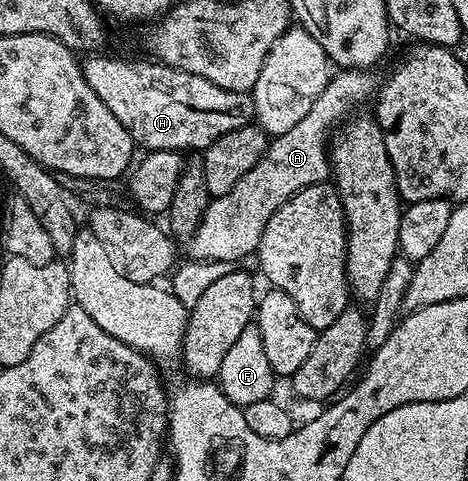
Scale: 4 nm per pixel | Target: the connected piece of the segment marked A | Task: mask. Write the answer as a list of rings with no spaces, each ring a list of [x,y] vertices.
[[[344,68],[336,73],[329,77],[326,88],[322,88],[318,100],[314,100],[314,104],[310,104],[310,112],[306,114],[305,119],[298,120],[298,124],[294,124],[294,128],[290,128],[290,132],[275,135],[269,141],[262,160],[258,160],[258,164],[254,164],[254,168],[250,168],[250,172],[246,172],[246,176],[242,176],[242,180],[238,180],[238,184],[234,184],[234,188],[230,188],[230,192],[226,192],[221,198],[212,198],[209,201],[196,230],[187,239],[187,257],[189,259],[228,261],[236,264],[239,263],[239,258],[244,258],[247,254],[255,255],[260,249],[262,232],[266,228],[267,222],[270,221],[270,216],[274,216],[274,212],[278,212],[278,208],[282,208],[282,204],[290,201],[302,188],[323,182],[329,177],[330,135],[341,125],[342,119],[345,117],[343,114],[355,102],[364,102],[368,97],[371,99],[378,90],[378,82],[371,78],[371,73],[368,70]]]

